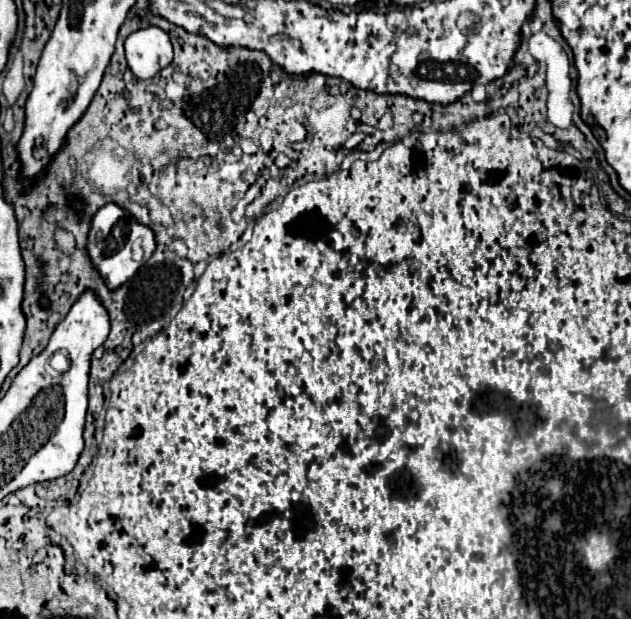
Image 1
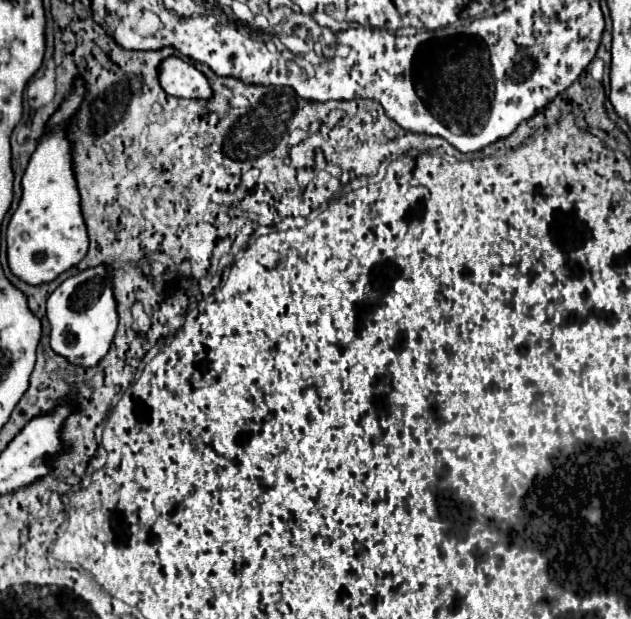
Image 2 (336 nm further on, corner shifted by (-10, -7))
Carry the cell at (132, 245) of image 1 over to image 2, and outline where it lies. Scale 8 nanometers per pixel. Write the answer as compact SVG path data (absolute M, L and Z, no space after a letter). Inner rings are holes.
M106 264L86 268L76 276L66 278L48 298L46 314L52 326L50 346L56 354L68 358L72 364L96 366L108 352L118 326L118 302L114 296L112 274Z

